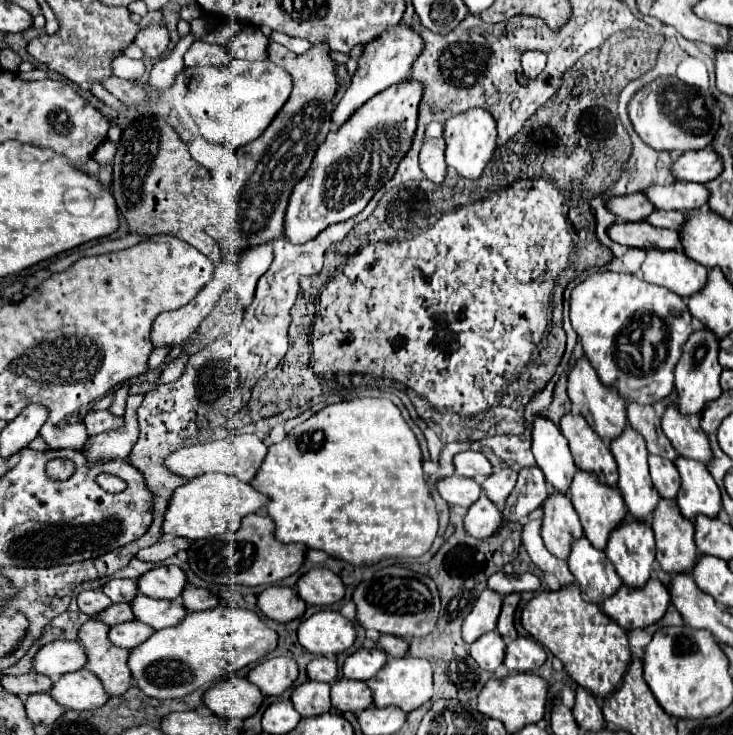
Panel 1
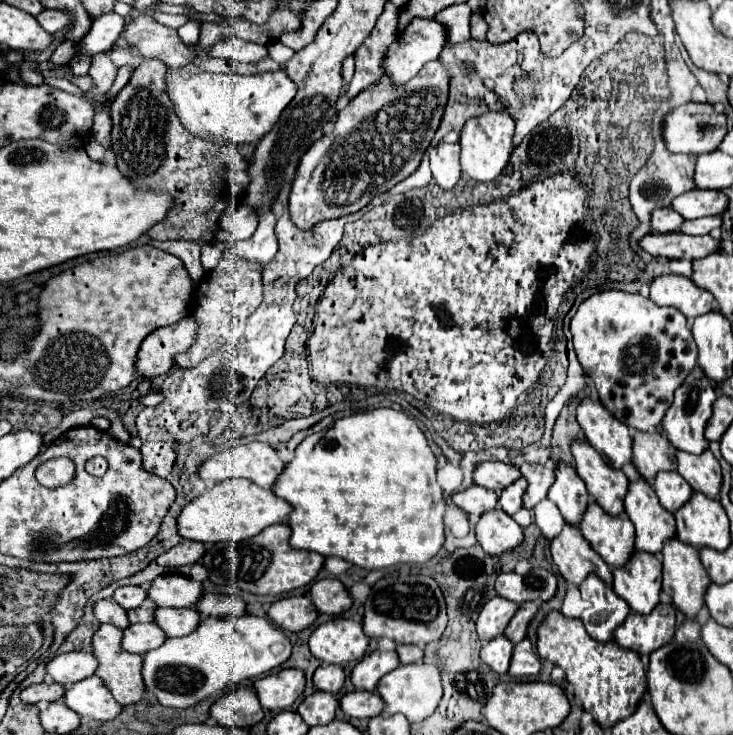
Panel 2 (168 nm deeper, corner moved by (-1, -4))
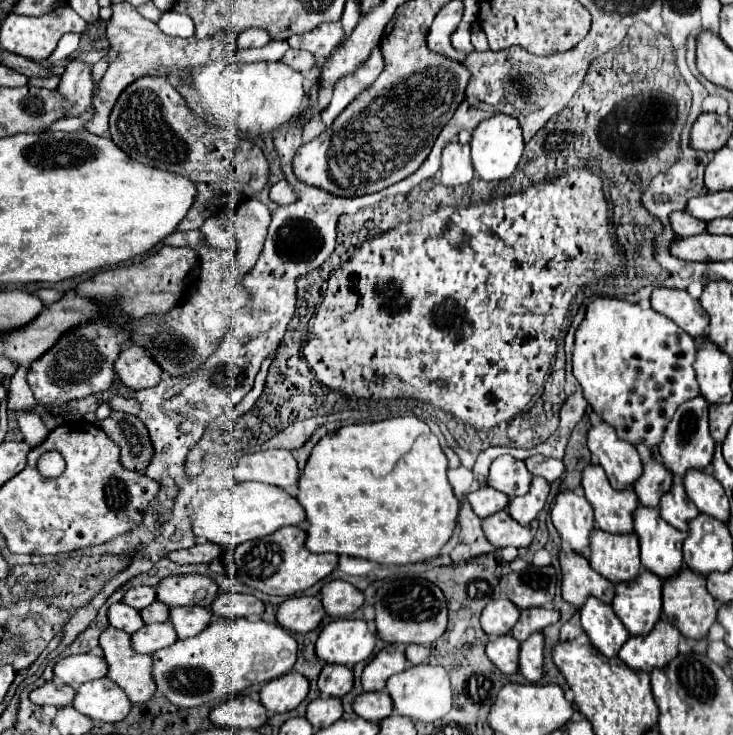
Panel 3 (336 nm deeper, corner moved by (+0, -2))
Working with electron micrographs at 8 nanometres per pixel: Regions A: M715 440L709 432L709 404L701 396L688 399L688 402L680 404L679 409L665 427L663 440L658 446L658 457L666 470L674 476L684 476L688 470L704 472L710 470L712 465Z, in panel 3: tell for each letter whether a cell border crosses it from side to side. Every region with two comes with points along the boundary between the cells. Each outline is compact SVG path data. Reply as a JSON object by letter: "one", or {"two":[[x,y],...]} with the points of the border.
{"A":"one"}

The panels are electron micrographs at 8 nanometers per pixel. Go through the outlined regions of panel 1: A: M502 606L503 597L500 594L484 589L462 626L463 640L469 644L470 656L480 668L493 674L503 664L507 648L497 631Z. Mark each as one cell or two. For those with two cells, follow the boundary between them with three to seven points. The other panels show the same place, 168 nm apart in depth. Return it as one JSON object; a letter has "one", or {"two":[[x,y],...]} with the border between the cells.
{"A":{"two":[[496,630],[493,629],[483,633],[469,645]]}}

